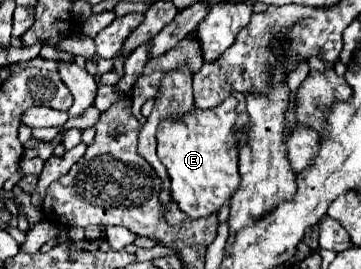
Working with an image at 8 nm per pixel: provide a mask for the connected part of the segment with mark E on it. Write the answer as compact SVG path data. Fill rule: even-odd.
M229 97L221 105L211 107L211 109L193 109L177 123L171 119L161 123L161 129L157 133L157 155L161 163L167 167L167 173L171 177L173 201L183 213L187 213L193 219L209 217L217 213L231 199L231 195L237 191L241 183L241 177L237 171L237 151L239 151L239 145L245 143L247 135L235 129L235 123L237 123L237 99L235 97Z

